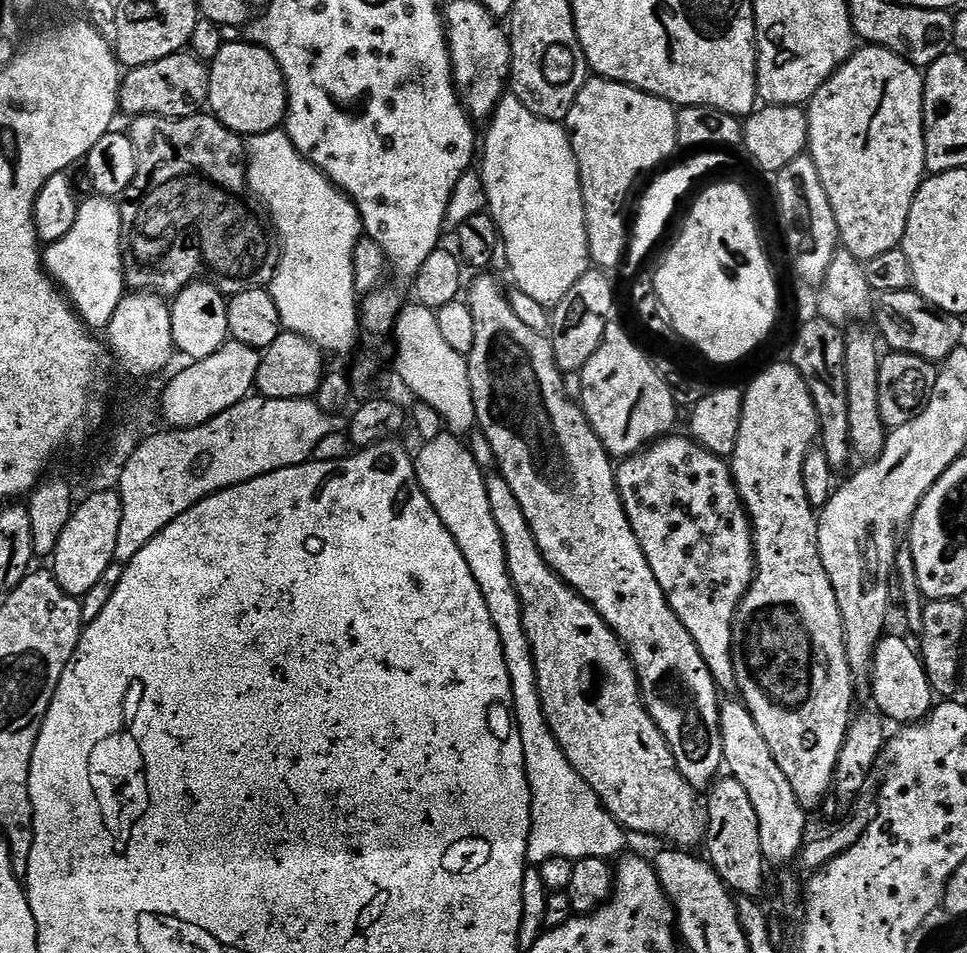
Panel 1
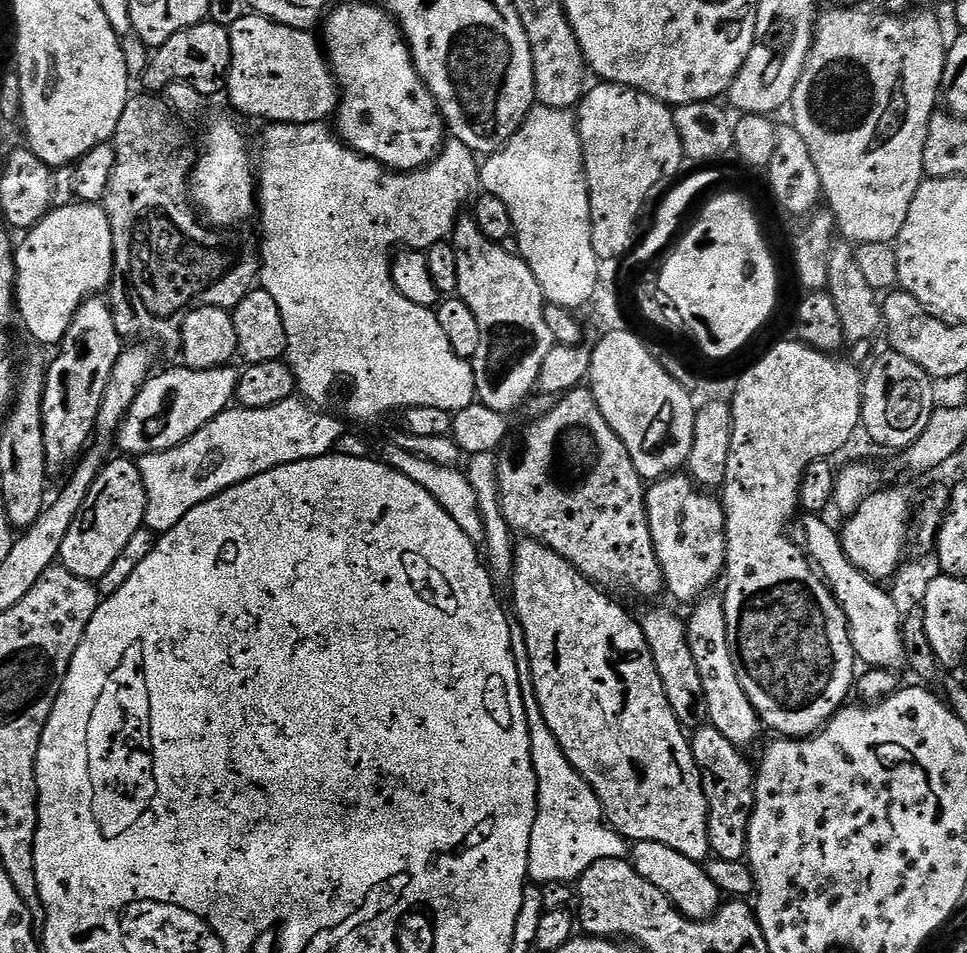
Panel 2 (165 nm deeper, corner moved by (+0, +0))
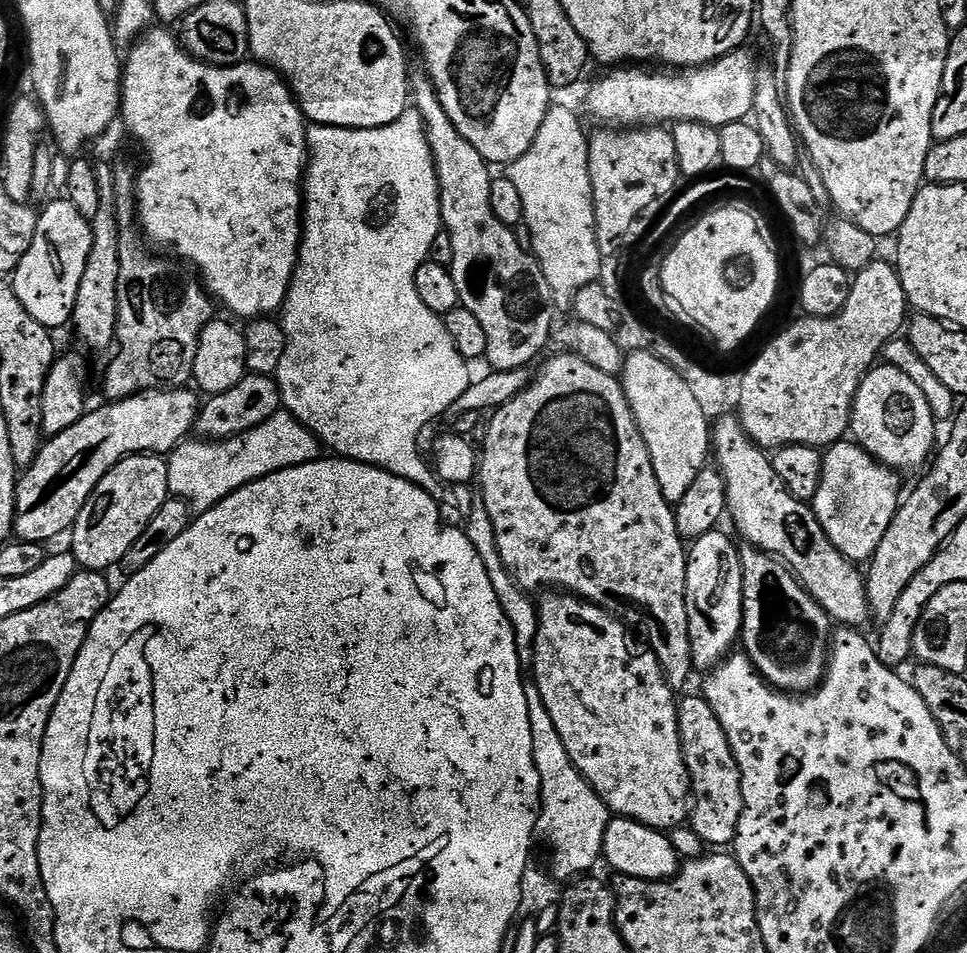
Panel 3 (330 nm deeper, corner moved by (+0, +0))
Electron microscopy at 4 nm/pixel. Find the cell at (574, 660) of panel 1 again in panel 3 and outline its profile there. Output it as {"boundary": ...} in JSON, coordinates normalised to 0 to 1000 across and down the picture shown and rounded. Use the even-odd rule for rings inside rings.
{"boundary":[[[579,619],[563,624],[556,630],[549,712],[556,720],[556,728],[560,728],[560,737],[573,757],[577,774],[581,774],[581,783],[585,783],[585,791],[589,791],[594,804],[623,837],[634,857],[646,856],[684,871],[702,869],[714,856],[716,818],[707,803],[701,770],[701,735],[695,731],[697,723],[687,709],[680,690],[672,682],[654,684],[649,677],[650,660],[627,639]]]}

